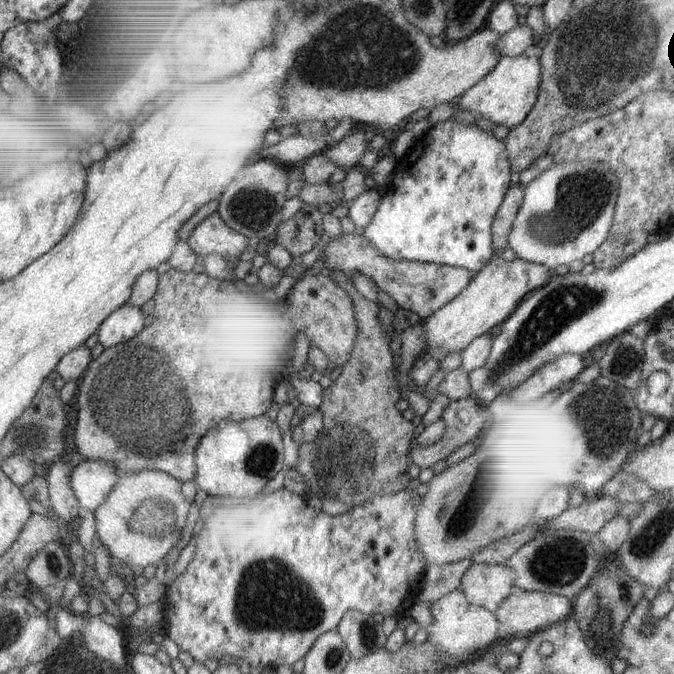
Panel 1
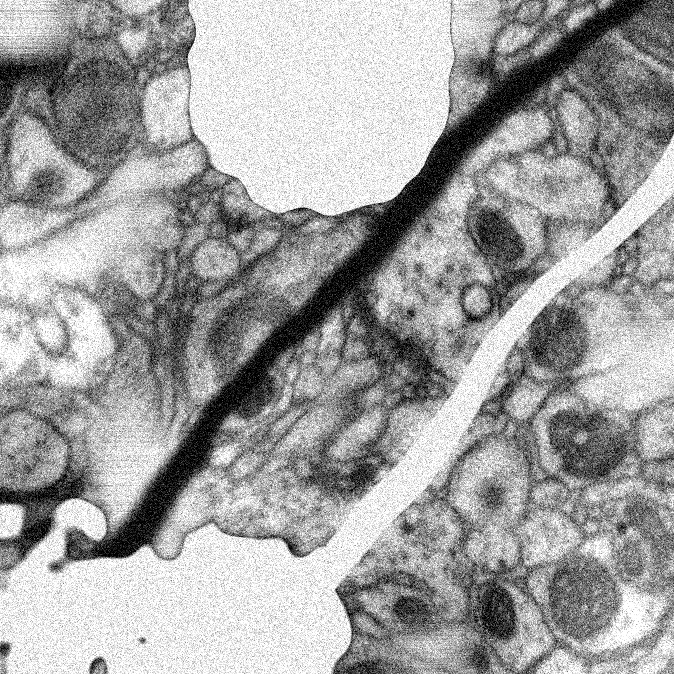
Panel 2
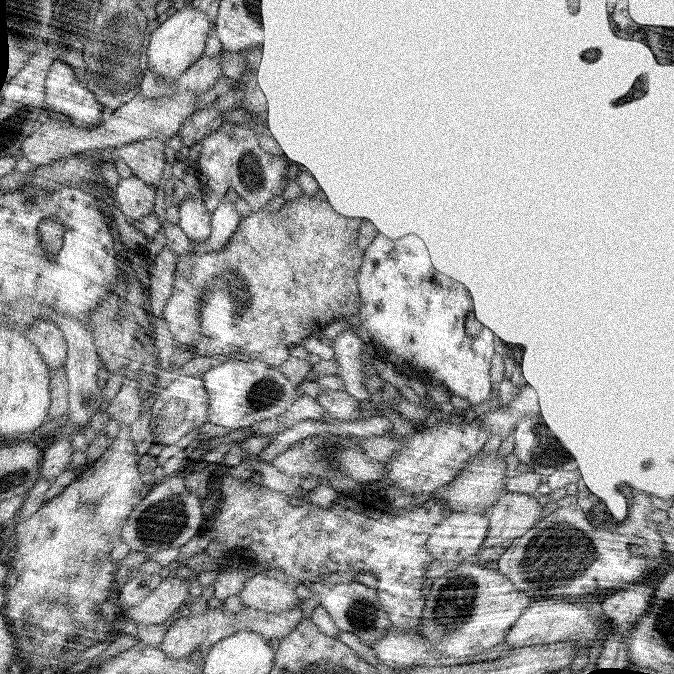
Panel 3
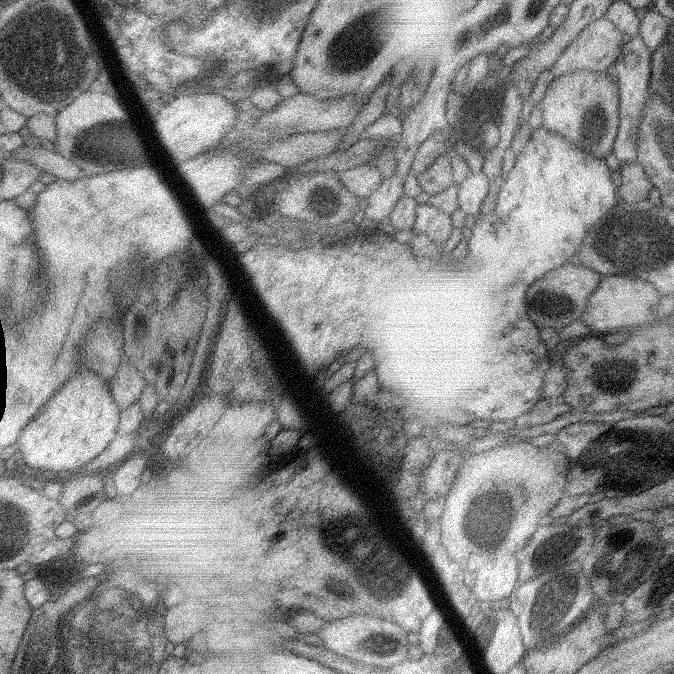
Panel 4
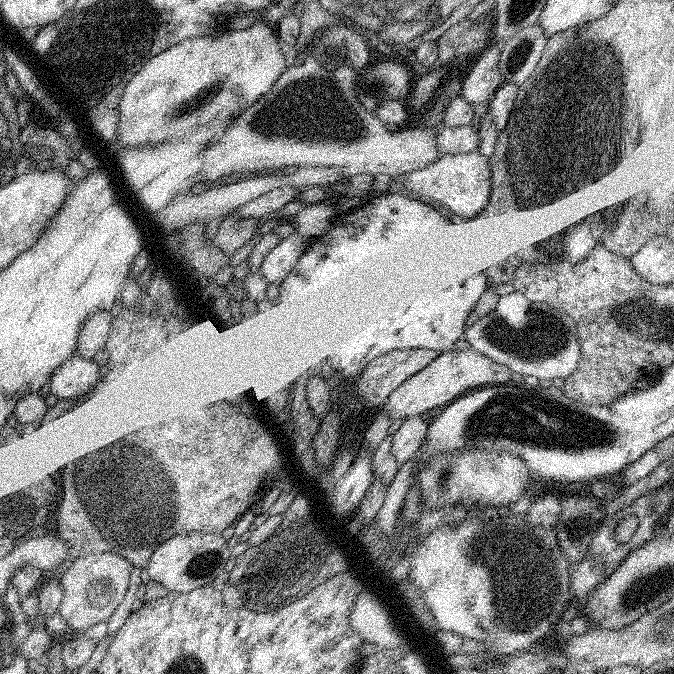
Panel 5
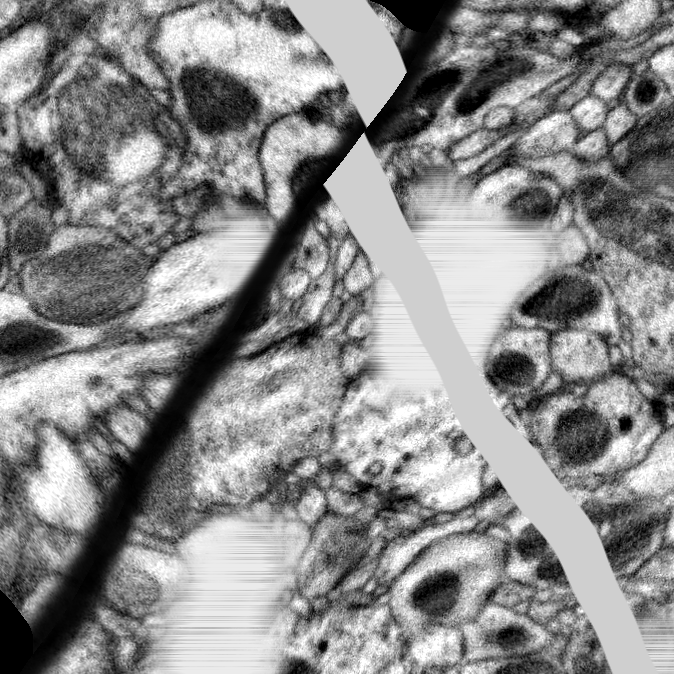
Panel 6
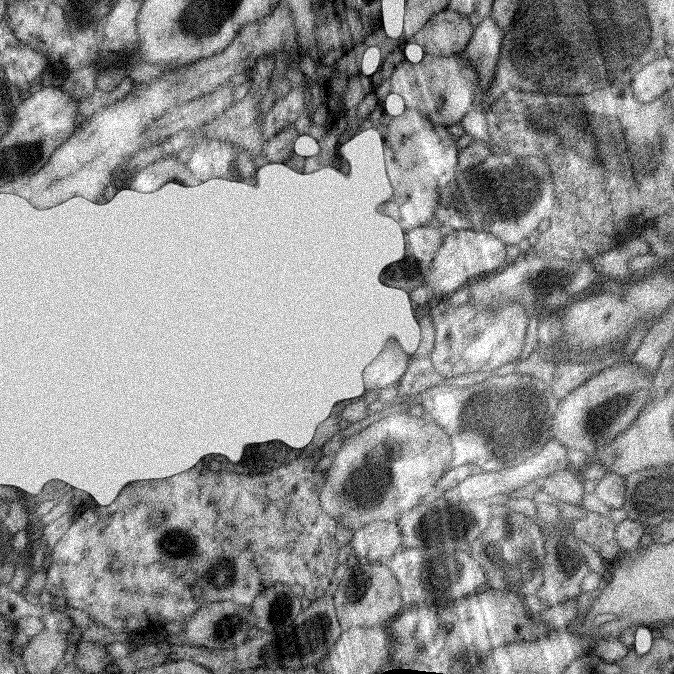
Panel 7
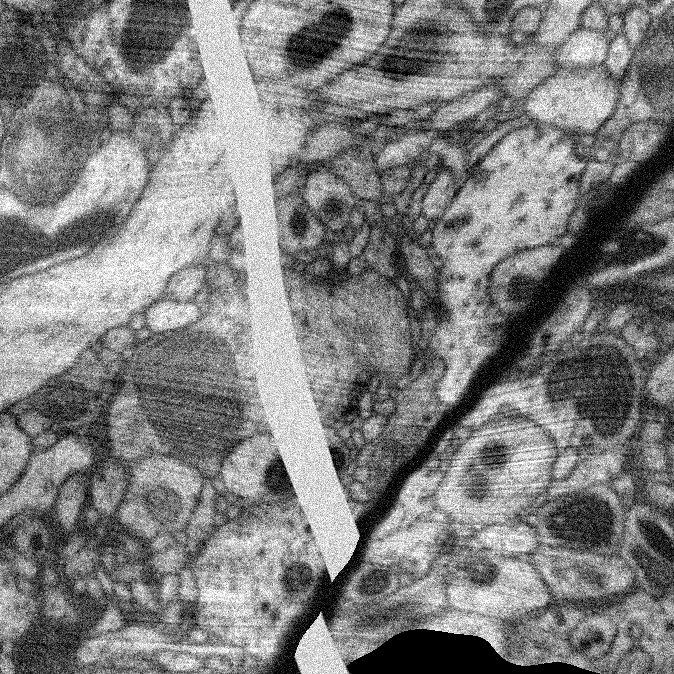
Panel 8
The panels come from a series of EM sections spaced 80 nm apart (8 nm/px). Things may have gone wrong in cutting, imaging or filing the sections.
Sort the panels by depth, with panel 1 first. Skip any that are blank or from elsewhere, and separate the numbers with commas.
1, 5, 8, 7, 4, 6, 2, 3

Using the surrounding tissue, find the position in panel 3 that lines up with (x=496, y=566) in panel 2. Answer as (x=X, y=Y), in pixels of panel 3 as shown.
(x=465, y=553)

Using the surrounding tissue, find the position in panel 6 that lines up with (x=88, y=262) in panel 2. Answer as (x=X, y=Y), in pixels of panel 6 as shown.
(x=57, y=393)

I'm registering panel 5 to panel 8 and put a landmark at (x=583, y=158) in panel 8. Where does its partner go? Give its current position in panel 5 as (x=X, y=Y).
(x=478, y=285)

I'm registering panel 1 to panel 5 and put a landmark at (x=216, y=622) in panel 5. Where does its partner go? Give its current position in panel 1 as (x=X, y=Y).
(x=292, y=527)

